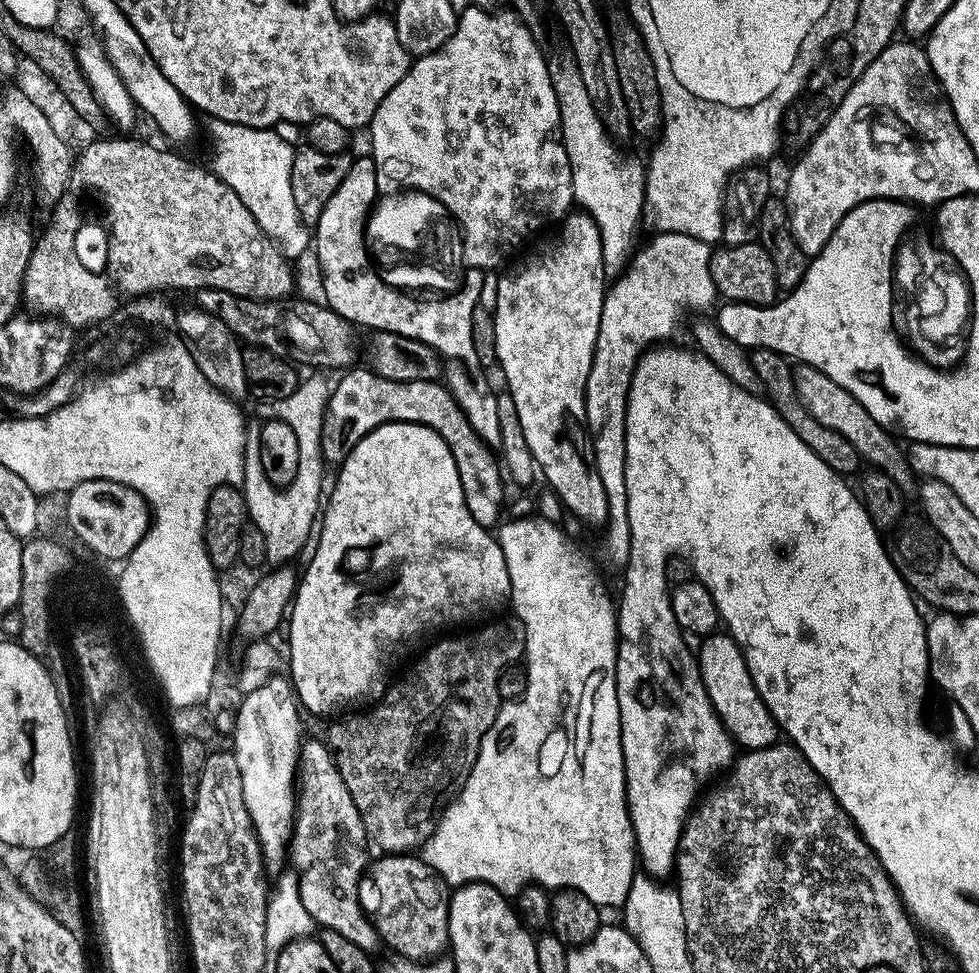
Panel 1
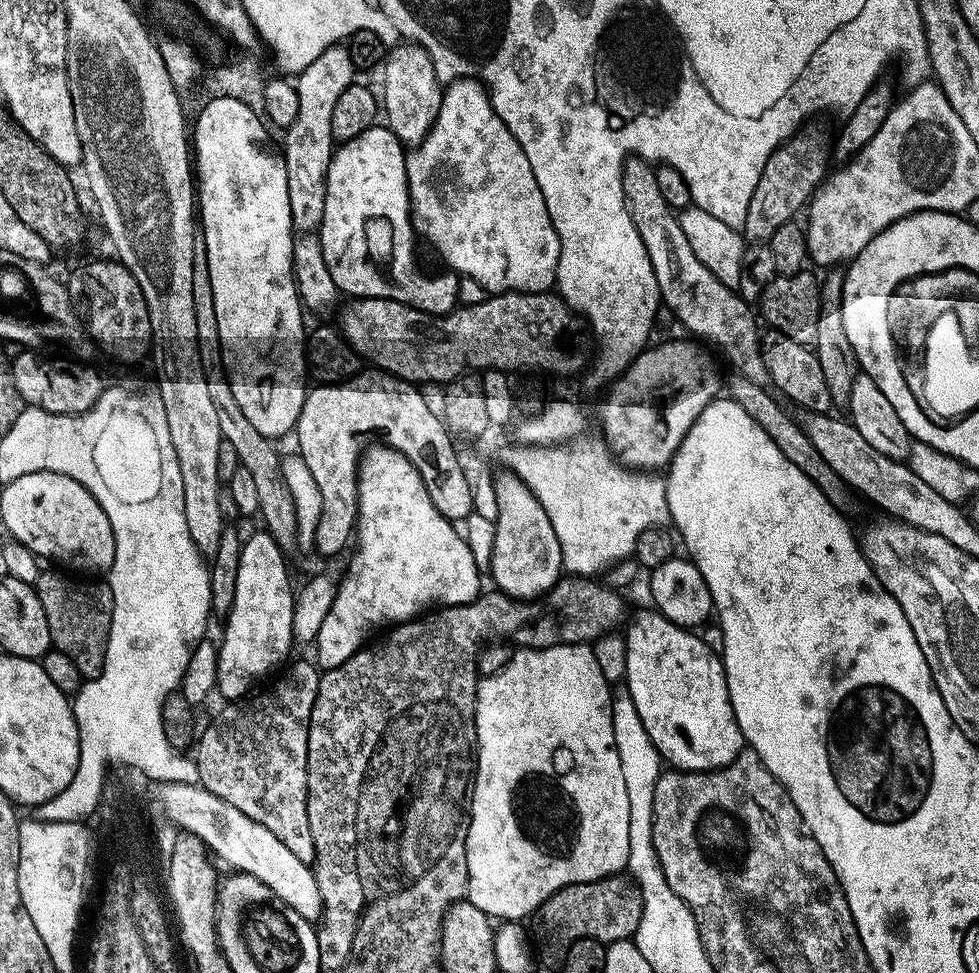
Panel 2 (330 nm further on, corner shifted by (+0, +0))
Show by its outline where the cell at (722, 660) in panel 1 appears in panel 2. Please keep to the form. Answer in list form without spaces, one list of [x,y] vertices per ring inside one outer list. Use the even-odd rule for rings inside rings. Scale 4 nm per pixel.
[[[655,610],[649,612],[640,612],[636,617],[627,625],[628,632],[624,636],[626,648],[626,670],[624,680],[626,681],[626,691],[630,694],[630,698],[634,698],[634,707],[638,710],[638,718],[642,718],[642,726],[646,726],[646,734],[650,734],[650,742],[654,742],[654,746],[660,752],[661,761],[667,762],[668,760],[673,769],[682,772],[710,772],[718,768],[725,768],[736,759],[736,755],[741,752],[745,747],[746,741],[742,730],[738,726],[738,722],[734,718],[734,710],[730,702],[730,694],[728,693],[728,683],[726,682],[726,674],[724,673],[724,661],[716,652],[703,640],[702,637],[696,636],[695,631],[679,628],[674,622],[670,622],[663,614]]]

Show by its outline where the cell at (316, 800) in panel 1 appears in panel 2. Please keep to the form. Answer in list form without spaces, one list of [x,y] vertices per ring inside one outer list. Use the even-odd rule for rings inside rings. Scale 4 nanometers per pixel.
[[[296,661],[272,686],[266,690],[259,689],[253,694],[246,696],[243,700],[231,701],[210,720],[207,728],[199,733],[194,744],[194,759],[198,766],[199,785],[216,794],[235,809],[246,814],[247,818],[252,818],[256,822],[266,826],[267,830],[275,835],[302,862],[311,865],[316,859],[314,850],[314,838],[310,838],[310,818],[308,817],[308,726],[313,703],[316,701],[318,686],[320,685],[321,673],[313,661]]]

